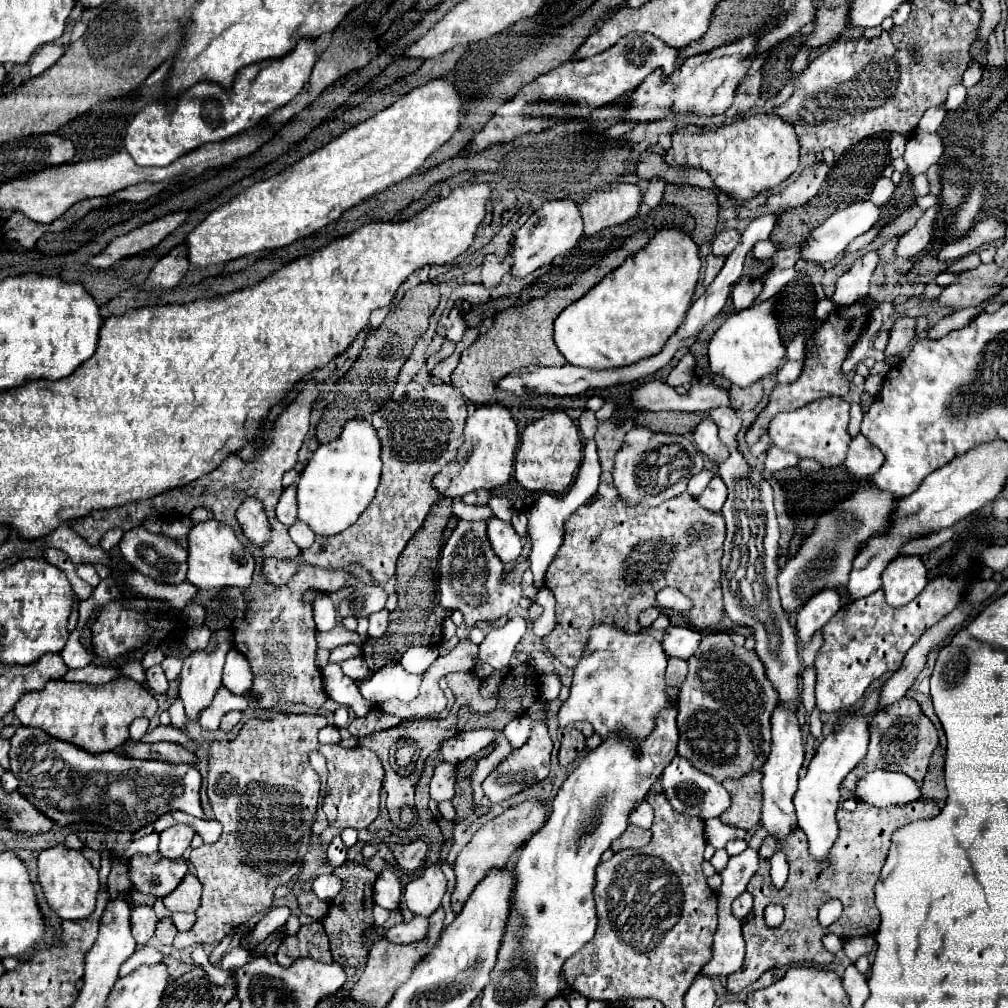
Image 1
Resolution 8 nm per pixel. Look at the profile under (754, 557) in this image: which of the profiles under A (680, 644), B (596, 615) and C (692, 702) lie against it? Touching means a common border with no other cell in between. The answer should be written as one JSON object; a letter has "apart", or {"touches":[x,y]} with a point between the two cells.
{"A":"apart","B":{"touches":[720,562]},"C":{"touches":[767,676]}}

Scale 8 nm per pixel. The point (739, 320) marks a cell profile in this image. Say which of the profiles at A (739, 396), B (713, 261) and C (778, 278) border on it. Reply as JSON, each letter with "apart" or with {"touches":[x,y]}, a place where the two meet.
{"A":{"touches":[746,385]},"B":"apart","C":{"touches":[767,298]}}

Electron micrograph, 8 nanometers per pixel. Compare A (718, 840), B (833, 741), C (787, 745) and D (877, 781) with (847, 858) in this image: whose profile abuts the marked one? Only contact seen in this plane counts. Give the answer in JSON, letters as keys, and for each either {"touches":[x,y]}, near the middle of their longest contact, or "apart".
{"A":"apart","B":{"touches":[833,842]},"C":{"touches":[783,838]},"D":{"touches":[889,805]}}

